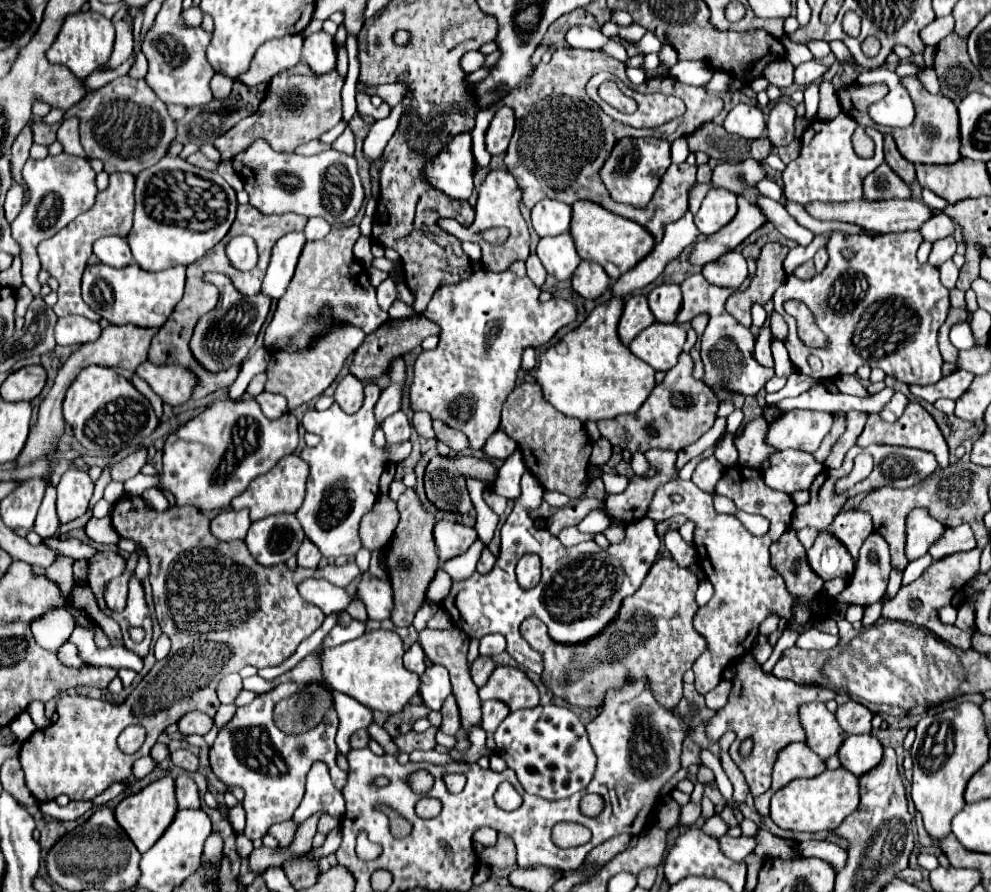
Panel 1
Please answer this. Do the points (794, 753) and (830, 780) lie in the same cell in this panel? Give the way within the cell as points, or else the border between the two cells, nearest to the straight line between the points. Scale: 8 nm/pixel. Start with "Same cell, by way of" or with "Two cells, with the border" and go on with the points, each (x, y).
Two cells, with the border (769, 816), (769, 806), (776, 791), (779, 791), (782, 787), (796, 779), (818, 777), (827, 768)

